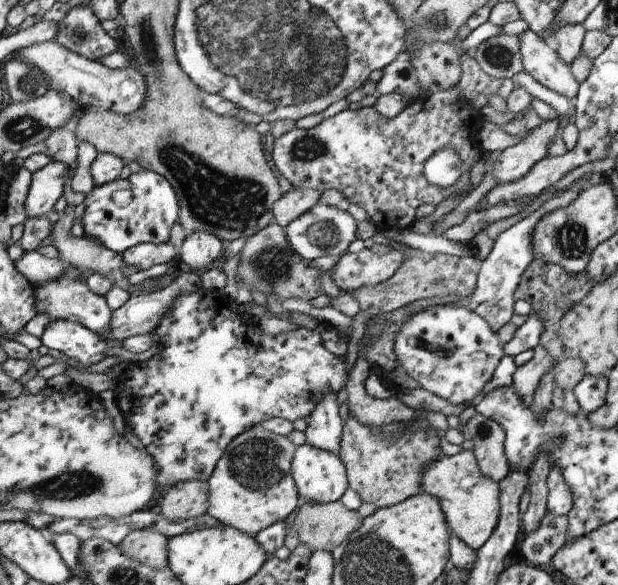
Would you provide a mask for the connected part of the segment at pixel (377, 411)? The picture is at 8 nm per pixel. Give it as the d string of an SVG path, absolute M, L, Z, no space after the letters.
M358 357L349 371L345 385L349 415L370 427L381 427L393 421L413 422L418 418L415 409L405 405L395 392L386 399L375 398L367 393L364 382L372 370L370 362Z

